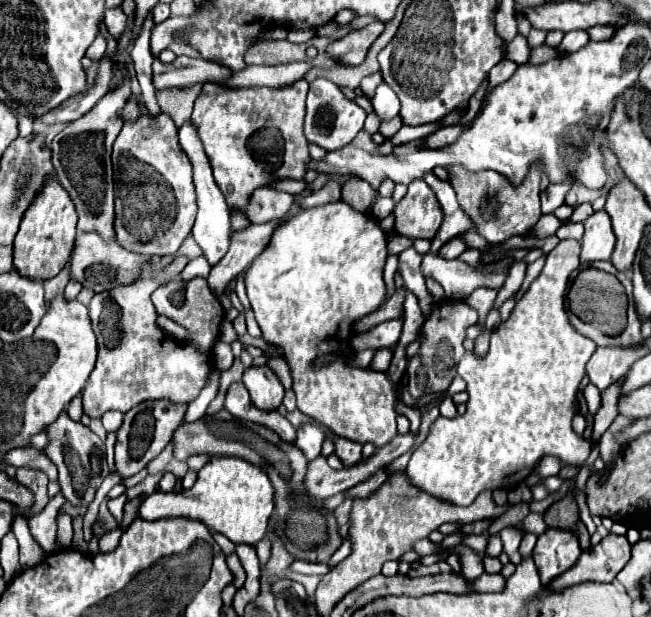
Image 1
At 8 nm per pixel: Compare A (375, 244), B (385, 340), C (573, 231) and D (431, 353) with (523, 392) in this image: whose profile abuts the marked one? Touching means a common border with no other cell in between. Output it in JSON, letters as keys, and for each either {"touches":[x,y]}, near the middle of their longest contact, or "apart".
{"A":"apart","B":"apart","C":{"touches":[571,237]},"D":{"touches":[459,363]}}

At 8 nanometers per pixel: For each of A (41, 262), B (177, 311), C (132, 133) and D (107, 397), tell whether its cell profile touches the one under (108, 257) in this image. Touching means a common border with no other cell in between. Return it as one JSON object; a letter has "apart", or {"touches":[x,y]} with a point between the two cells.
{"A":{"touches":[73,248]},"B":"apart","C":{"touches":[133,251]},"D":{"touches":[126,284]}}

